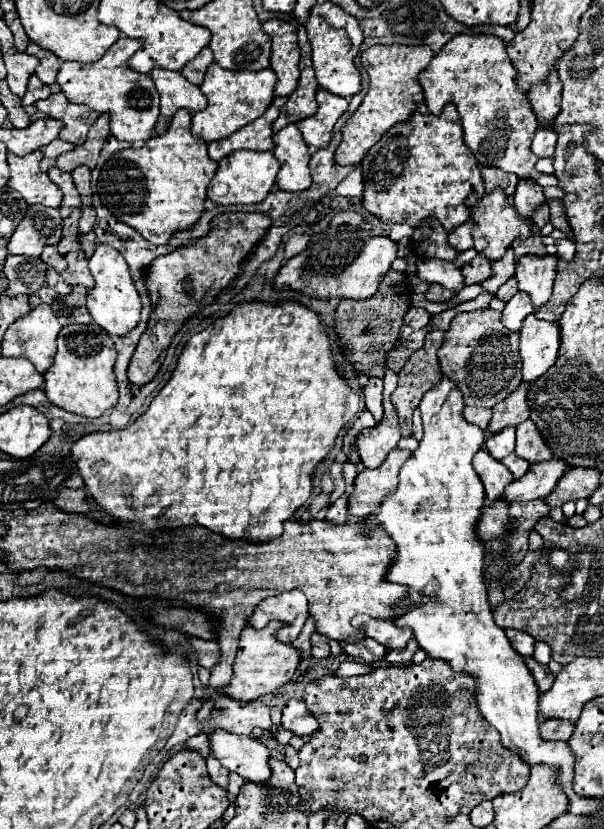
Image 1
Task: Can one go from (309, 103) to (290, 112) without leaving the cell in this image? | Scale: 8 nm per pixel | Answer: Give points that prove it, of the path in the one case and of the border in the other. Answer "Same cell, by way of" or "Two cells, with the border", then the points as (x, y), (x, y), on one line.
Same cell, by way of (300, 107)

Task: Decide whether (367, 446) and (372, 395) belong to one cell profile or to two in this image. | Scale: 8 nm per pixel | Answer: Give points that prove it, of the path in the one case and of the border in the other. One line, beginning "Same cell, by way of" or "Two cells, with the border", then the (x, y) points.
Two cells, with the border (376, 423), (381, 422), (384, 416)

